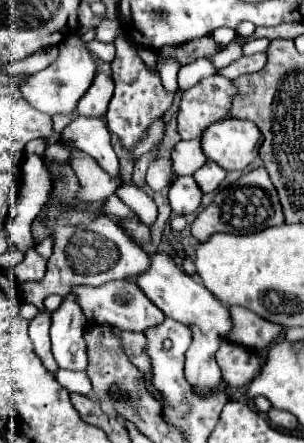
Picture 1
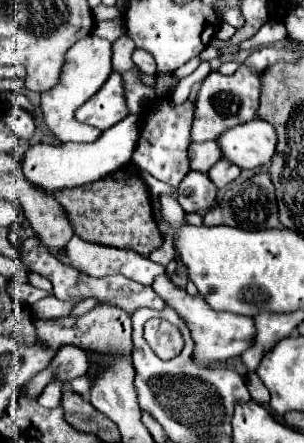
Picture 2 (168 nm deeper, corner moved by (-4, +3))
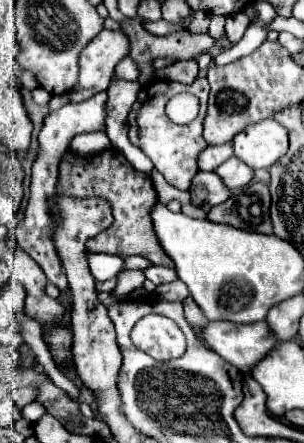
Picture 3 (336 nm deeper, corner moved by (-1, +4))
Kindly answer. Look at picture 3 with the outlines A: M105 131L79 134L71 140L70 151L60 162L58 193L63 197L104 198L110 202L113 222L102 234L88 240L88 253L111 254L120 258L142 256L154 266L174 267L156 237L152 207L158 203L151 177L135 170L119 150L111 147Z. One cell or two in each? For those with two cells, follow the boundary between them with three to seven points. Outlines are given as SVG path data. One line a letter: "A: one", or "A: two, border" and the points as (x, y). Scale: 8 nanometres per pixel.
A: two, border (110, 147), (91, 154), (80, 154), (73, 150), (70, 151)

